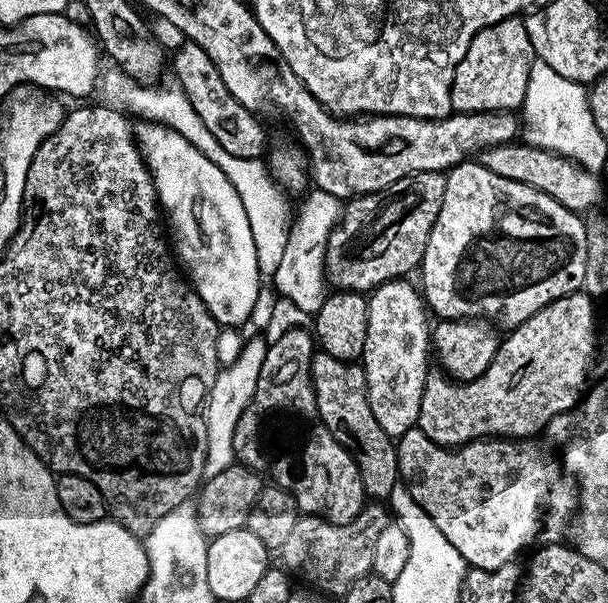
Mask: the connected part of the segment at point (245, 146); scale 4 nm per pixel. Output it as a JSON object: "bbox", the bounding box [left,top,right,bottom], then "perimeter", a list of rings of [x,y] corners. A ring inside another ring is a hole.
{"bbox":[171,40,266,158],"perimeter":[[[185,40],[180,43],[182,46],[171,54],[171,70],[177,77],[176,85],[191,100],[191,108],[199,112],[199,120],[203,120],[207,132],[219,140],[220,146],[231,156],[240,158],[261,158],[266,153],[265,130],[254,111],[243,108],[231,92],[227,92],[227,84],[223,84],[223,76],[219,76],[219,68],[211,64],[211,56],[199,48],[199,44]]]}

